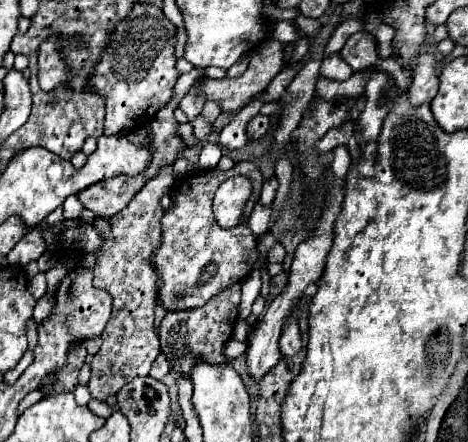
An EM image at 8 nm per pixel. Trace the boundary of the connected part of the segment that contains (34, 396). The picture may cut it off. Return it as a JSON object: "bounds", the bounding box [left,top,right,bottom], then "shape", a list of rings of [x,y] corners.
{"bounds":[18,390,43,417],"shape":[[[34,390],[30,392],[20,403],[18,407],[18,417],[25,411],[25,409],[29,408],[36,402],[38,402],[43,397],[43,392],[39,390]]]}

